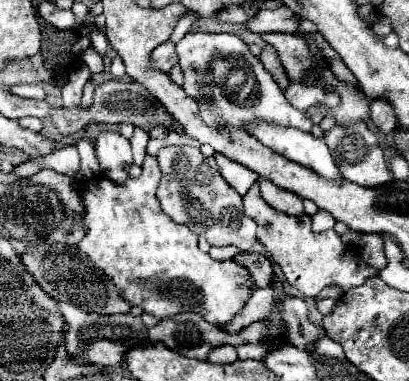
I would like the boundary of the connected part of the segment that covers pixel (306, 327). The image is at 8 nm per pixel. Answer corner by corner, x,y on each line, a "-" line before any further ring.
285,296
283,298
283,322
287,326
285,334
287,340
293,342
297,348
307,348
317,344
317,338
325,336
325,330
321,326
313,326
307,316
307,304
301,298
295,296

